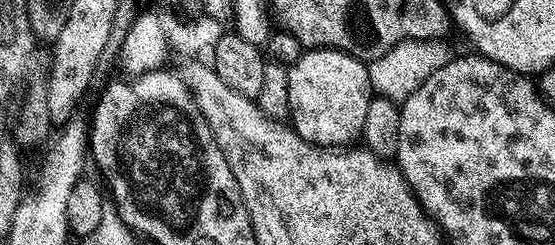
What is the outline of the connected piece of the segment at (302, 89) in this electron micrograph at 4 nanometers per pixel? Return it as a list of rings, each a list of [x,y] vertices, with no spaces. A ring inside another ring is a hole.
[[[326,49],[304,50],[303,56],[287,67],[289,123],[306,143],[343,149],[362,136],[365,112],[369,110],[369,101],[373,98],[367,69],[368,64],[362,59],[355,59],[344,51]]]

